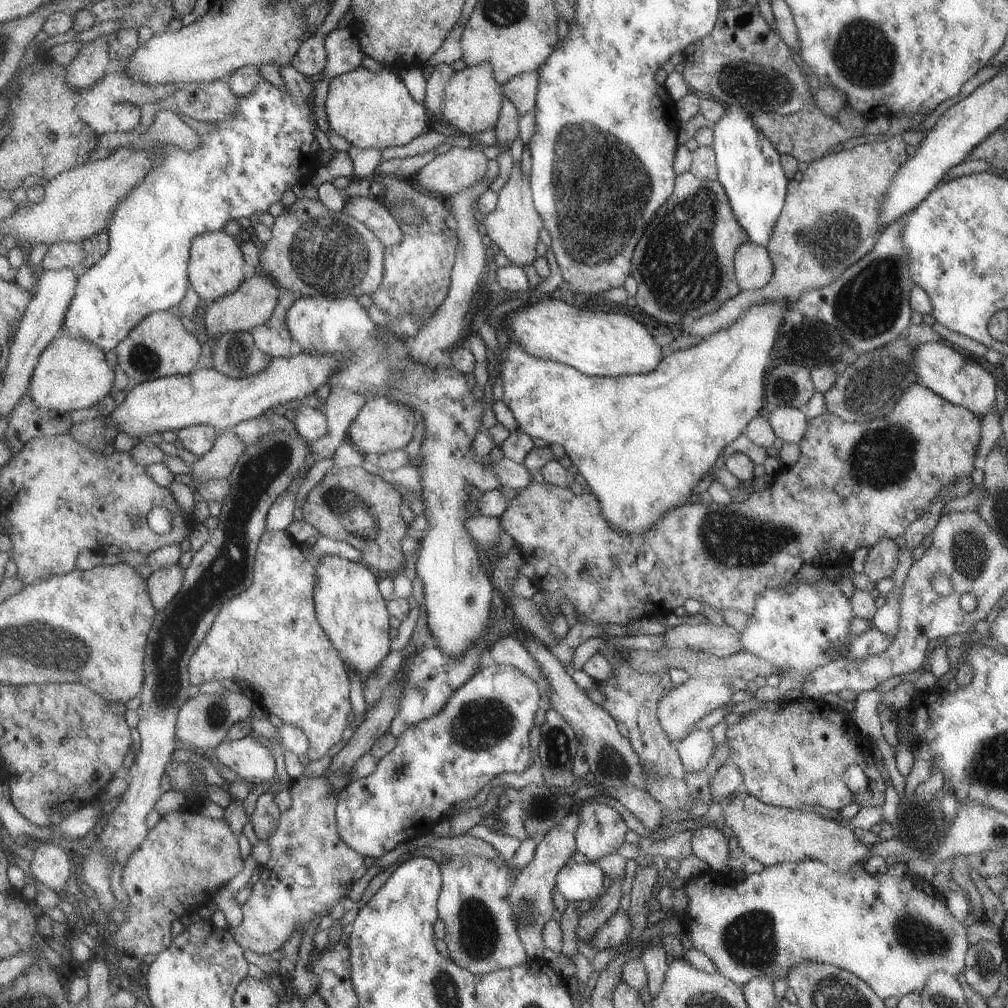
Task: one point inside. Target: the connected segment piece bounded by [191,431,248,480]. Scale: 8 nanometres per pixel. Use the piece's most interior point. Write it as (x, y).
(219, 463)

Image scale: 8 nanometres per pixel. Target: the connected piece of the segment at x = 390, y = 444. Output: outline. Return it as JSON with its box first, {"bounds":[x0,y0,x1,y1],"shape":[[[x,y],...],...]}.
{"bounds":[348,396,419,459],"shape":[[[373,396],[363,405],[361,412],[348,430],[350,442],[361,454],[373,459],[383,453],[405,448],[415,436],[419,416],[413,409],[390,397]]]}

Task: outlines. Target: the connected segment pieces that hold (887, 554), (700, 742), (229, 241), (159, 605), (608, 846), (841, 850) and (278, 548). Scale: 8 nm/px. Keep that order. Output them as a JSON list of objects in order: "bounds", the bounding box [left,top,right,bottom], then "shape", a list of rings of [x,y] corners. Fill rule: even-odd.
[{"bounds":[862,539,900,583],"shape":[[[879,539],[870,546],[864,558],[862,573],[874,583],[890,577],[898,567],[900,547],[894,539]]]},{"bounds":[675,730,713,774],"shape":[[[709,730],[689,732],[678,741],[675,748],[685,774],[700,771],[710,759],[713,746]]]},{"bounds":[189,230,249,305],"shape":[[[225,230],[206,232],[194,238],[189,263],[190,284],[198,290],[205,305],[235,292],[249,277],[246,256],[240,245],[238,237]]]},{"bounds":[148,565,185,612],"shape":[[[175,565],[168,569],[155,571],[148,578],[149,594],[158,612],[162,611],[179,594],[185,570]]]},{"bounds":[575,799,627,864],"shape":[[[590,799],[581,803],[576,815],[575,850],[584,854],[589,862],[597,864],[601,856],[615,853],[624,842],[627,828],[621,815],[611,806]]]},{"bounds":[711,788,871,873],"shape":[[[742,788],[733,792],[731,795],[723,799],[713,799],[711,803],[718,803],[721,808],[721,816],[723,817],[723,824],[730,827],[732,836],[737,838],[737,846],[743,852],[743,858],[753,858],[763,866],[774,865],[777,863],[800,863],[803,861],[817,860],[822,861],[838,873],[847,873],[856,865],[866,862],[871,857],[868,856],[871,845],[861,843],[855,835],[851,826],[837,824],[833,819],[822,818],[813,810],[791,810],[783,807],[776,807],[775,805],[766,805],[760,800],[757,800],[753,795],[745,792]]]},{"bounds":[190,531,352,762],"shape":[[[265,531],[265,534],[260,540],[258,551],[256,554],[256,573],[254,574],[254,583],[249,590],[242,592],[239,596],[229,600],[227,604],[223,605],[222,611],[219,612],[218,618],[215,619],[214,626],[211,627],[211,632],[205,637],[205,640],[199,646],[198,651],[195,652],[193,658],[190,660],[190,683],[199,687],[203,682],[212,680],[225,680],[225,678],[240,678],[246,680],[248,683],[249,694],[256,702],[267,707],[273,715],[281,717],[285,723],[295,725],[307,734],[310,742],[310,749],[307,752],[309,761],[315,762],[323,756],[327,756],[327,752],[337,743],[344,743],[345,732],[349,727],[347,726],[347,718],[349,712],[352,710],[351,698],[351,681],[348,666],[338,651],[330,636],[326,634],[320,620],[318,619],[318,612],[316,611],[316,600],[314,597],[316,591],[316,563],[308,560],[308,558],[301,551],[300,545],[294,538],[287,536],[285,531]]]}]

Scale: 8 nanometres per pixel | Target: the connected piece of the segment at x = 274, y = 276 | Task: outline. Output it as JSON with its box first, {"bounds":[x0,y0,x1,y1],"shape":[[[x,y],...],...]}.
{"bounds":[257,198,386,298],"shape":[[[320,198],[297,200],[274,219],[271,232],[272,238],[263,248],[257,272],[298,298],[371,296],[386,275],[384,242],[345,208],[332,211]]]}

